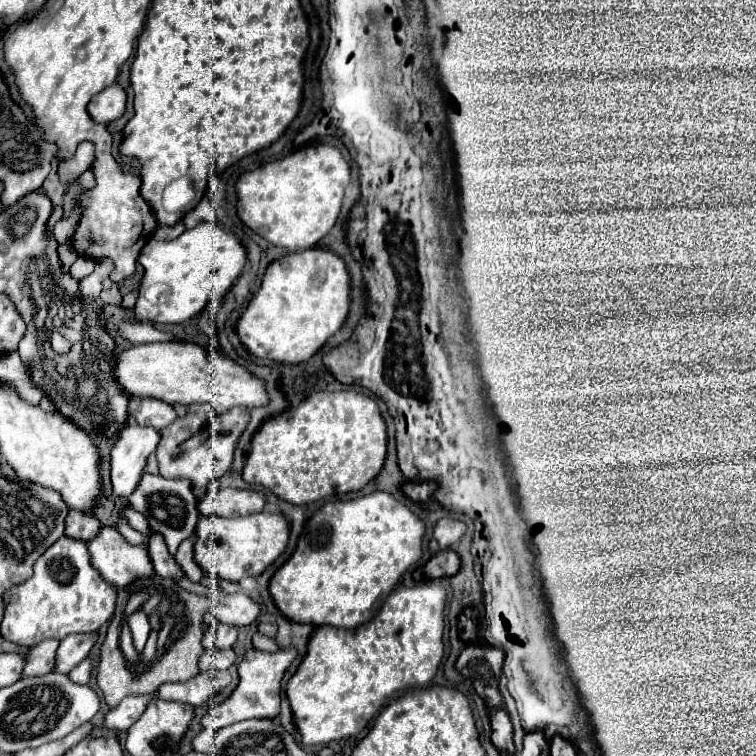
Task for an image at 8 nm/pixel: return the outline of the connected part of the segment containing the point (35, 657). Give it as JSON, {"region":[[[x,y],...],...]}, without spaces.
{"region":[[[43,641],[39,645],[35,645],[29,655],[25,657],[27,659],[27,665],[25,665],[25,675],[29,677],[39,677],[39,675],[45,675],[45,673],[51,673],[53,671],[53,665],[55,665],[55,657],[57,657],[57,645],[59,641]]]}

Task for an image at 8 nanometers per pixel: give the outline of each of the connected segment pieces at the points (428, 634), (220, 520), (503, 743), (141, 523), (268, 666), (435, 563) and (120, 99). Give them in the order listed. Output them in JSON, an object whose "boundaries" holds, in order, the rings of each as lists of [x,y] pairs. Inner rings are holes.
{"boundaries":[[[[441,583],[395,589],[371,623],[357,629],[317,627],[307,655],[287,683],[295,725],[305,745],[327,745],[361,733],[385,699],[415,685],[427,685],[443,659],[447,591]]],[[[253,513],[247,517],[203,517],[197,523],[195,561],[213,575],[227,581],[241,581],[243,577],[259,577],[287,547],[289,523],[283,515]]],[[[497,709],[491,713],[491,727],[493,727],[493,735],[491,735],[493,745],[501,753],[505,753],[505,749],[509,749],[509,753],[513,753],[515,751],[513,727],[511,727],[511,721],[509,721],[509,715],[505,709]]],[[[127,507],[127,509],[125,509],[125,517],[127,517],[129,525],[131,525],[135,531],[139,531],[145,539],[151,537],[151,529],[149,529],[149,525],[147,525],[147,521],[145,521],[145,517],[143,517],[141,513],[137,513],[137,511],[133,511],[131,507]]],[[[249,649],[239,663],[239,685],[231,693],[231,697],[217,707],[209,709],[209,713],[203,717],[203,731],[193,739],[193,749],[211,753],[213,751],[213,735],[217,731],[217,721],[221,727],[245,721],[245,719],[255,719],[255,717],[277,717],[279,715],[279,689],[281,689],[281,679],[289,665],[295,661],[297,651],[295,649],[281,649],[277,653],[261,653],[257,649]]],[[[447,549],[431,557],[431,561],[423,567],[423,573],[431,579],[441,579],[441,577],[453,577],[461,569],[461,559],[455,551]]],[[[113,83],[89,101],[87,111],[91,119],[95,115],[97,123],[111,123],[125,113],[125,101],[127,101],[125,91],[117,83]]]]}

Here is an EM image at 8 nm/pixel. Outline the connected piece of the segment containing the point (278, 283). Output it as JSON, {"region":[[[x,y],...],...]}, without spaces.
{"region":[[[307,249],[273,261],[257,295],[237,321],[241,343],[257,357],[279,363],[309,361],[345,323],[351,307],[351,277],[345,261],[329,249]]]}

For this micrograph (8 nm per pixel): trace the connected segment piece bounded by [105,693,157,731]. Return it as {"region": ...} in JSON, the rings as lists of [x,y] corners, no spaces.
{"region":[[[157,693],[139,695],[139,697],[125,697],[115,709],[111,709],[105,715],[105,727],[117,729],[117,731],[127,731],[143,715],[149,701],[155,697],[157,697]]]}

